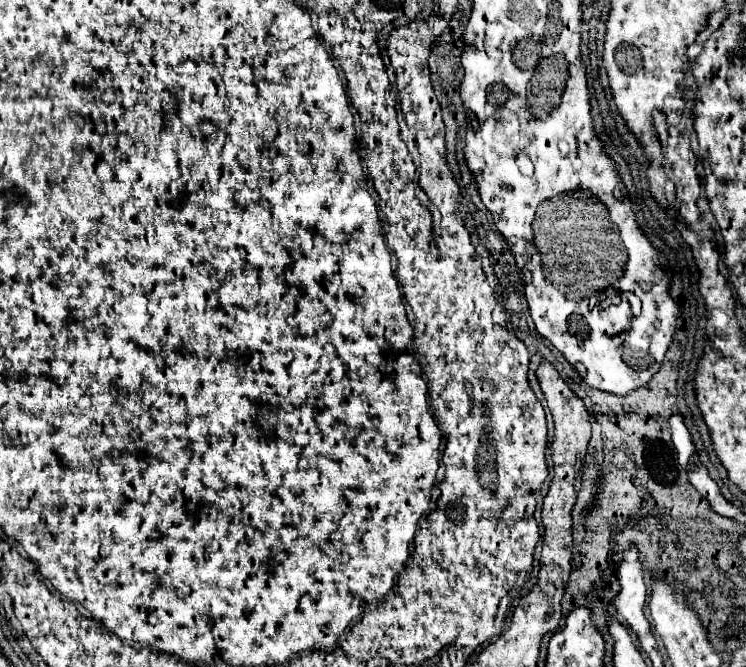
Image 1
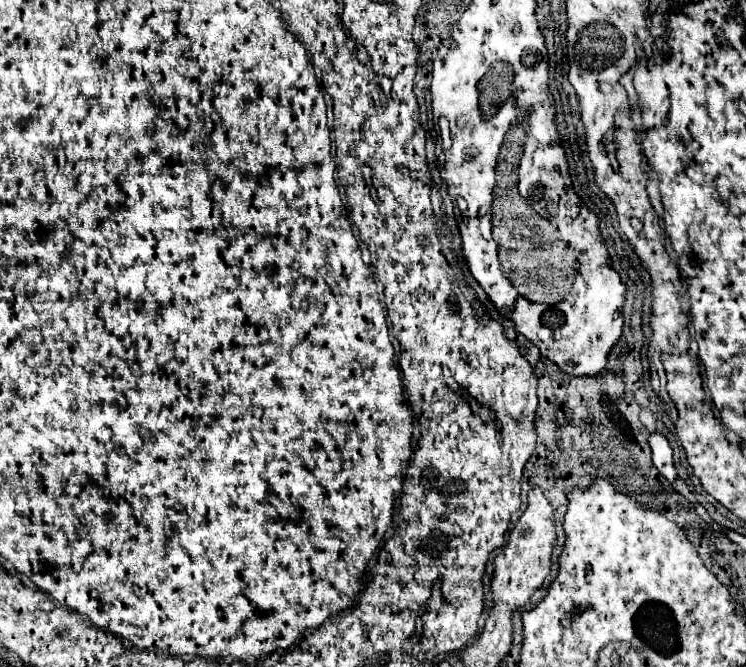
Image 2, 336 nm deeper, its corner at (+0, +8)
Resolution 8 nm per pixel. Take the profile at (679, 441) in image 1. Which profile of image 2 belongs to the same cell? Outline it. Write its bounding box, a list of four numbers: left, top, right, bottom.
[647,434,721,530]

